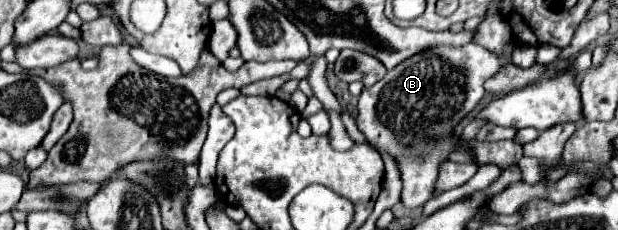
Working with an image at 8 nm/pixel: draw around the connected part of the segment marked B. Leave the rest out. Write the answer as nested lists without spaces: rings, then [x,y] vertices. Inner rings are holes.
[[[470,42],[468,46],[434,46],[428,50],[422,50],[420,54],[414,54],[412,58],[406,58],[396,68],[388,70],[386,76],[376,82],[370,88],[364,88],[360,94],[360,106],[358,106],[358,130],[368,138],[370,144],[388,150],[400,166],[402,172],[402,204],[406,208],[422,208],[434,192],[434,182],[438,178],[438,164],[448,160],[448,154],[454,146],[460,144],[458,136],[454,136],[454,126],[470,114],[470,110],[476,108],[476,104],[484,96],[484,82],[492,78],[492,74],[498,74],[504,66],[510,64],[512,50],[516,48],[516,42],[508,42],[508,52],[504,56],[496,56],[494,52],[486,50],[480,44]]]

